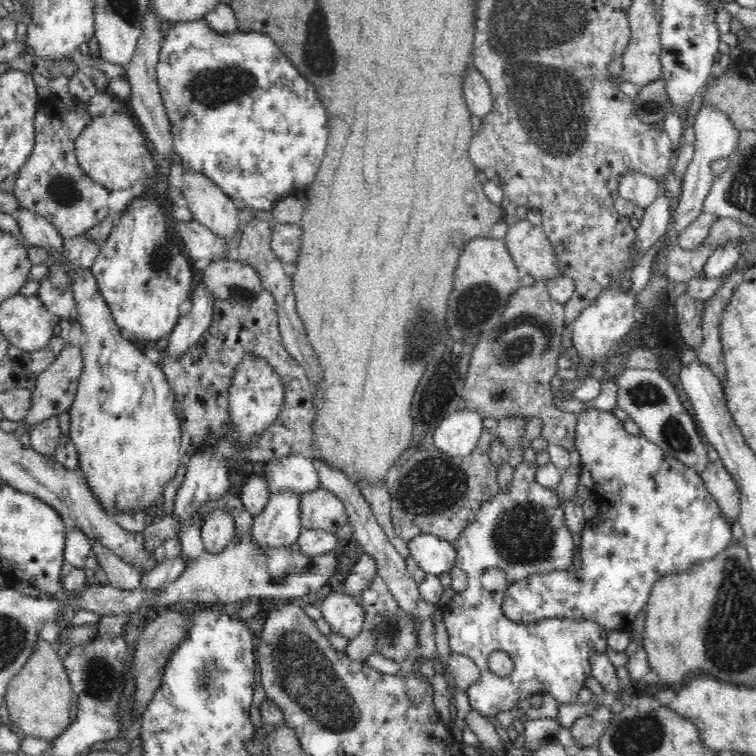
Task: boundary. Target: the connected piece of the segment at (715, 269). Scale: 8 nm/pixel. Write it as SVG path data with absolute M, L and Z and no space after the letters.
M726 243L723 247L718 247L709 256L700 276L713 279L734 272L735 268L741 265L742 254L744 254L744 245L738 243Z

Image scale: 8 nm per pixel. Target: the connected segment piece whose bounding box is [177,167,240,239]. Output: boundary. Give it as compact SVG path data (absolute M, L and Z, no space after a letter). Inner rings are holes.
M185 167L183 180L177 183L183 194L183 203L189 207L194 220L210 229L218 237L231 238L234 232L238 230L239 205L236 200L229 197L204 173L191 170Z

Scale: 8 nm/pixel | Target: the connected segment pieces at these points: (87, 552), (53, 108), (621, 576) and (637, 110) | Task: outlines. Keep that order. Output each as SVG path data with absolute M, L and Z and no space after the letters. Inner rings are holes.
M81 529L67 530L64 559L74 568L92 568L92 570L98 572L97 583L108 585L108 577L104 574L104 569L98 565L98 559L96 559L92 545L90 545L90 539Z
M79 69L69 77L69 92L71 101L67 104L61 100L48 98L48 104L39 107L35 114L35 144L32 154L27 158L24 166L17 172L16 186L13 188L14 197L26 210L39 214L56 227L58 234L64 239L71 239L94 228L98 222L102 222L109 212L109 190L104 186L92 181L78 164L75 155L75 142L77 136L86 128L86 125L93 119L88 113L88 102L100 90L92 83L84 72Z
M591 408L578 414L578 424L576 426L577 438L575 439L577 449L576 461L580 463L581 468L584 467L590 471L592 481L594 481L594 498L596 498L596 500L606 500L604 506L610 506L610 508L600 508L598 516L588 521L590 524L586 524L581 531L582 541L579 545L579 554L576 562L578 564L577 570L557 570L544 575L534 574L520 581L516 581L507 587L502 601L502 608L506 618L514 622L521 622L522 624L538 622L538 620L544 620L544 618L571 618L572 620L591 620L607 631L629 630L631 628L631 622L634 622L637 613L640 612L642 606L647 604L652 588L654 588L653 584L656 584L656 581L659 581L665 574L683 571L689 569L692 565L704 562L709 558L714 558L732 542L733 522L727 520L727 516L723 514L720 505L718 505L706 488L701 475L696 473L693 468L680 462L680 460L666 454L666 452L654 442L649 442L642 433L639 435L628 434L628 431L624 428L622 420L618 420L612 411Z
M655 80L640 87L634 98L634 115L640 121L650 124L662 121L666 114L672 114L672 101L666 93L666 81Z

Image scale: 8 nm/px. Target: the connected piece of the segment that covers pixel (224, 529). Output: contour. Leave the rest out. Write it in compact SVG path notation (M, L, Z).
M214 510L201 524L201 537L206 551L223 551L235 538L236 524L228 510Z

